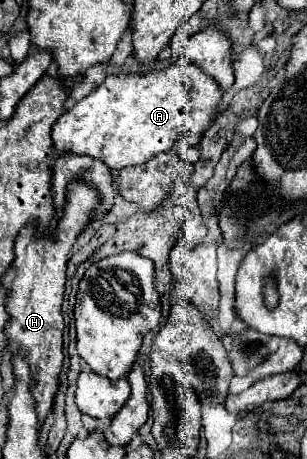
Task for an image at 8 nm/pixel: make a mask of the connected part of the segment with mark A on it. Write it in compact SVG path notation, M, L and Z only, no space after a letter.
M181 57L165 69L109 75L95 91L55 121L51 137L57 151L91 155L103 159L111 169L135 167L161 151L171 151L181 139L189 145L199 145L205 131L221 115L219 103L223 95L225 91L213 77Z

